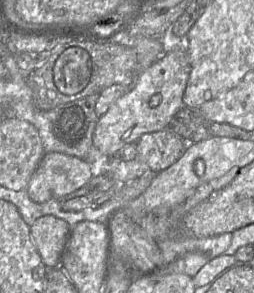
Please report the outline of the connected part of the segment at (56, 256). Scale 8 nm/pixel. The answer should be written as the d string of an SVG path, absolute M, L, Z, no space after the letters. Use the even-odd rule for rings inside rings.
M53 215L41 216L30 226L32 241L47 268L60 266L70 231L65 220Z

